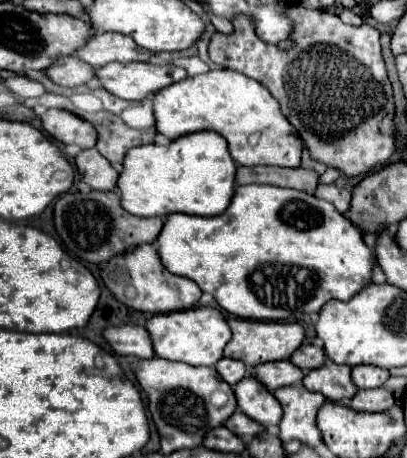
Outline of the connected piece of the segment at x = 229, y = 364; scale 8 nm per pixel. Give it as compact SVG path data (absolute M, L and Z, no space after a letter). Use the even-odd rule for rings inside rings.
M227 357L219 359L217 365L215 365L215 369L217 369L217 373L219 373L231 387L233 387L237 381L241 381L241 379L245 377L245 373L247 373L247 369L245 369L243 363L239 363L239 361L235 361L235 359L227 359Z

